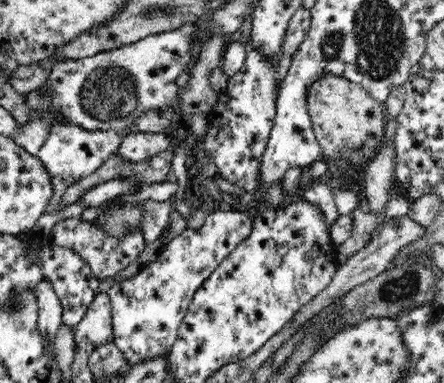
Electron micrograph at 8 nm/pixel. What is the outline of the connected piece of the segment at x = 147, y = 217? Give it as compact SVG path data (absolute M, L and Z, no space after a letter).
M175 194L163 202L144 200L142 204L142 232L146 245L154 242L165 227L169 214L175 209L175 203L183 199L178 199Z

